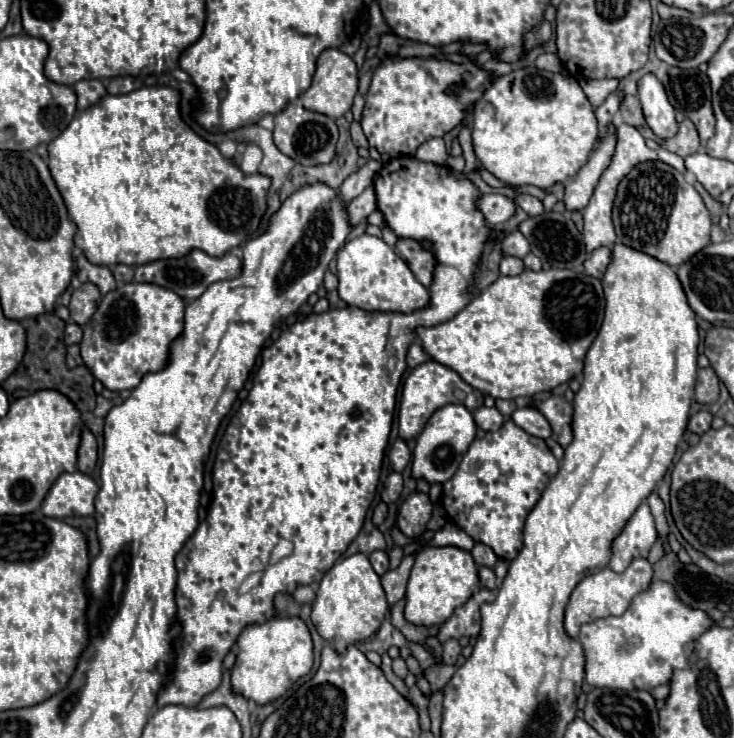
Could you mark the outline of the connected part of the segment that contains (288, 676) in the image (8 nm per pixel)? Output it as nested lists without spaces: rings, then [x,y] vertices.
[[[284,617],[260,625],[248,625],[238,637],[238,655],[232,667],[232,687],[238,695],[266,705],[286,693],[288,685],[312,669],[312,639],[300,617]]]

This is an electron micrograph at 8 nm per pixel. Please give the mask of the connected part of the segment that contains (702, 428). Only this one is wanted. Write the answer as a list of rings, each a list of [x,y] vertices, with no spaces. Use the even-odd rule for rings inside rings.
[[[700,411],[700,413],[690,417],[688,431],[696,433],[696,435],[704,435],[710,429],[710,423],[712,423],[712,415],[708,411]]]

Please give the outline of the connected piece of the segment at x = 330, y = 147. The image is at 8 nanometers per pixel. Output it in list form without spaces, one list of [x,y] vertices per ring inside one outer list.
[[[288,103],[286,109],[274,115],[274,143],[276,147],[300,165],[314,167],[322,163],[332,163],[336,157],[338,127],[332,117],[304,109],[300,103]]]

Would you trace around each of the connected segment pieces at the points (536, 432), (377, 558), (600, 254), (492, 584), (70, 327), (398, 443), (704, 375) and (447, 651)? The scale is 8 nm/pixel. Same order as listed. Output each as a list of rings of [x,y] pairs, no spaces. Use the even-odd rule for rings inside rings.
[[[520,407],[512,413],[512,421],[524,429],[526,433],[534,435],[534,437],[540,437],[540,439],[548,439],[552,437],[552,429],[550,429],[550,423],[546,421],[546,417],[534,409],[534,407]]]
[[[374,551],[370,555],[370,563],[372,563],[376,575],[384,575],[388,571],[388,555],[384,551]]]
[[[598,247],[586,257],[584,273],[594,275],[596,279],[602,279],[608,263],[610,263],[610,247]]]
[[[480,567],[478,575],[480,575],[480,585],[482,585],[484,589],[490,589],[490,591],[496,589],[496,575],[494,575],[492,569],[488,569],[488,567]]]
[[[68,323],[64,331],[64,343],[74,345],[74,343],[80,343],[80,339],[82,339],[82,329],[76,323]]]
[[[396,439],[396,441],[392,443],[392,447],[390,447],[390,453],[388,453],[388,459],[390,459],[392,469],[400,473],[400,471],[408,465],[410,457],[412,457],[412,453],[410,453],[408,445],[404,443],[404,439]]]
[[[700,369],[698,371],[698,379],[696,379],[696,389],[694,389],[694,401],[700,405],[710,405],[718,401],[718,377],[714,373],[714,369]]]
[[[450,639],[450,641],[446,641],[446,643],[442,645],[442,661],[444,661],[446,665],[456,665],[458,655],[460,655],[460,645],[458,645],[456,639]]]

